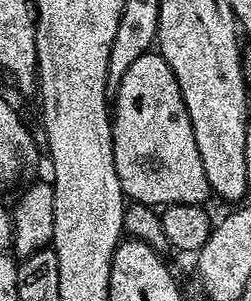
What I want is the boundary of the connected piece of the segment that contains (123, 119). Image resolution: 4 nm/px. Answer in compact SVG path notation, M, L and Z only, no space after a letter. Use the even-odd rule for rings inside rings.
M160 52L139 55L123 75L111 113L115 171L130 202L164 207L208 202L211 190L203 175L203 159L195 147L195 131L179 91L179 83Z

